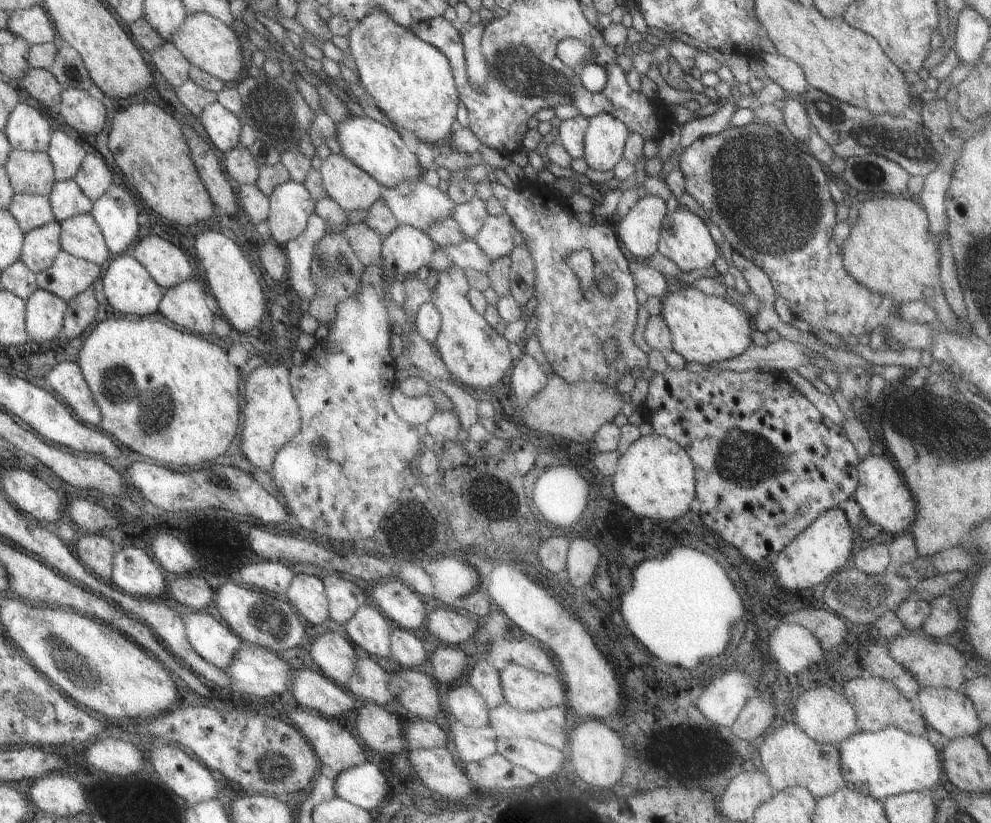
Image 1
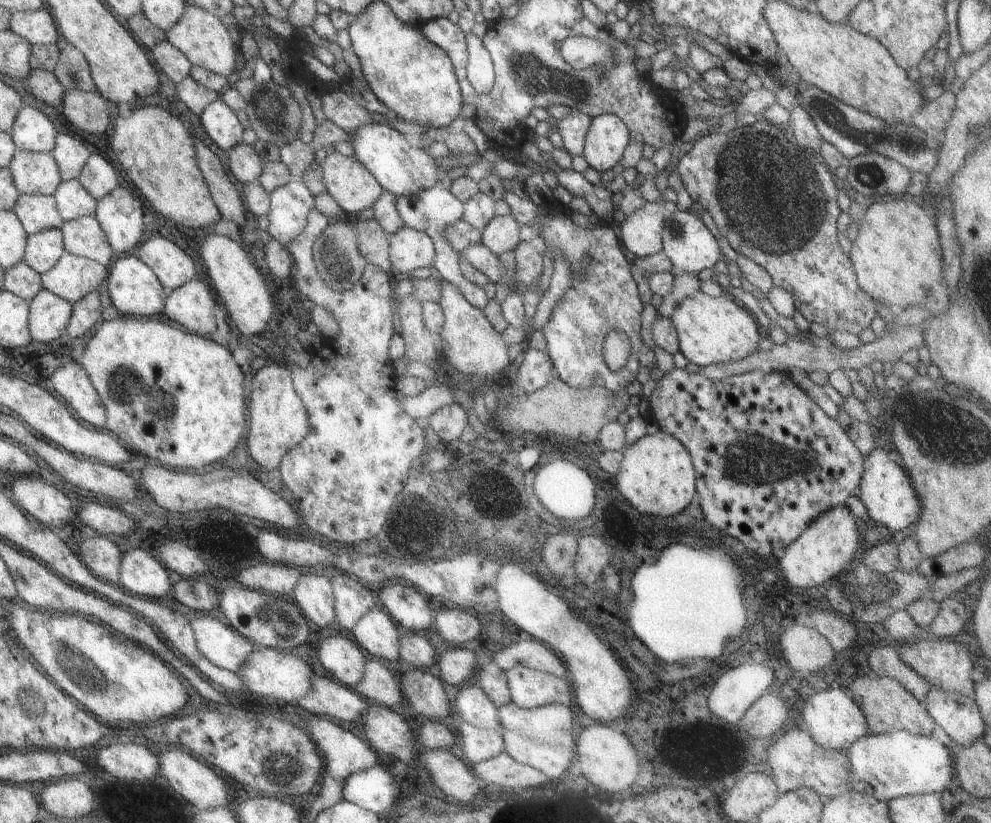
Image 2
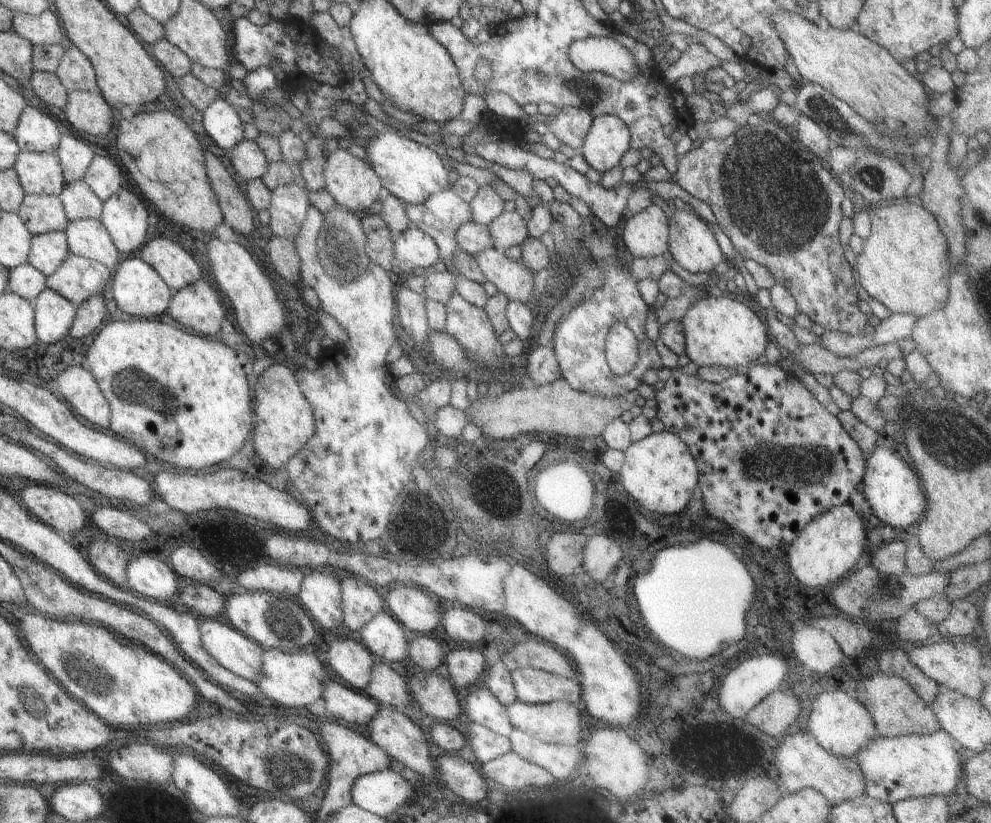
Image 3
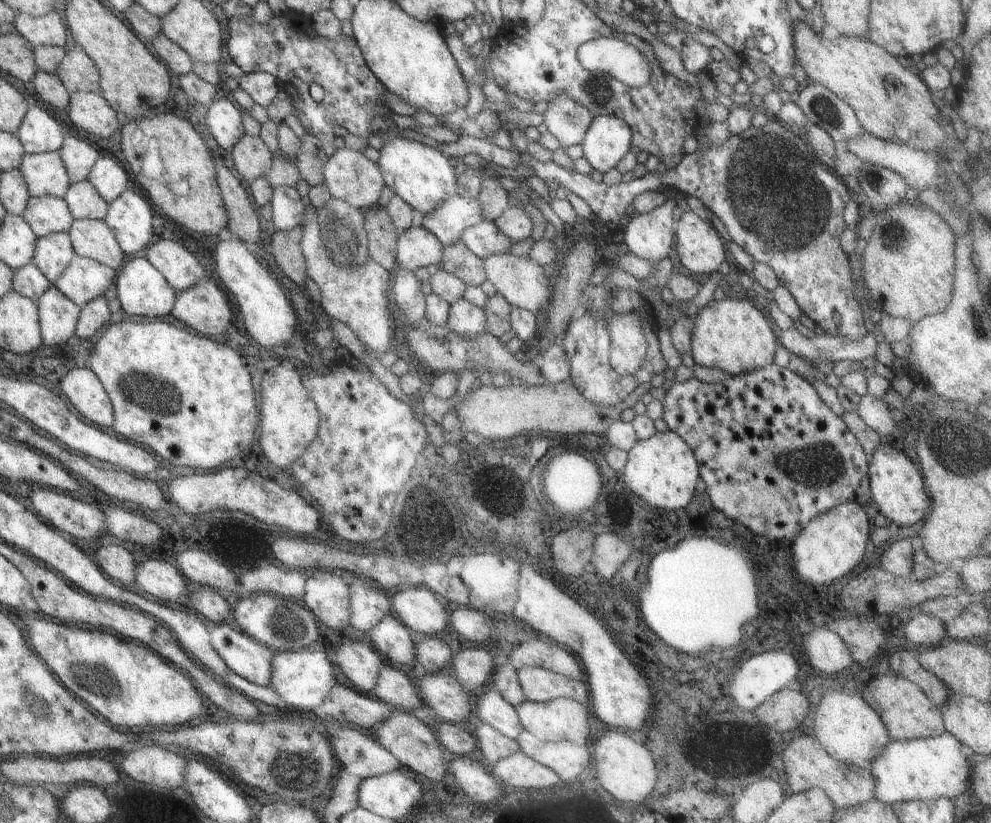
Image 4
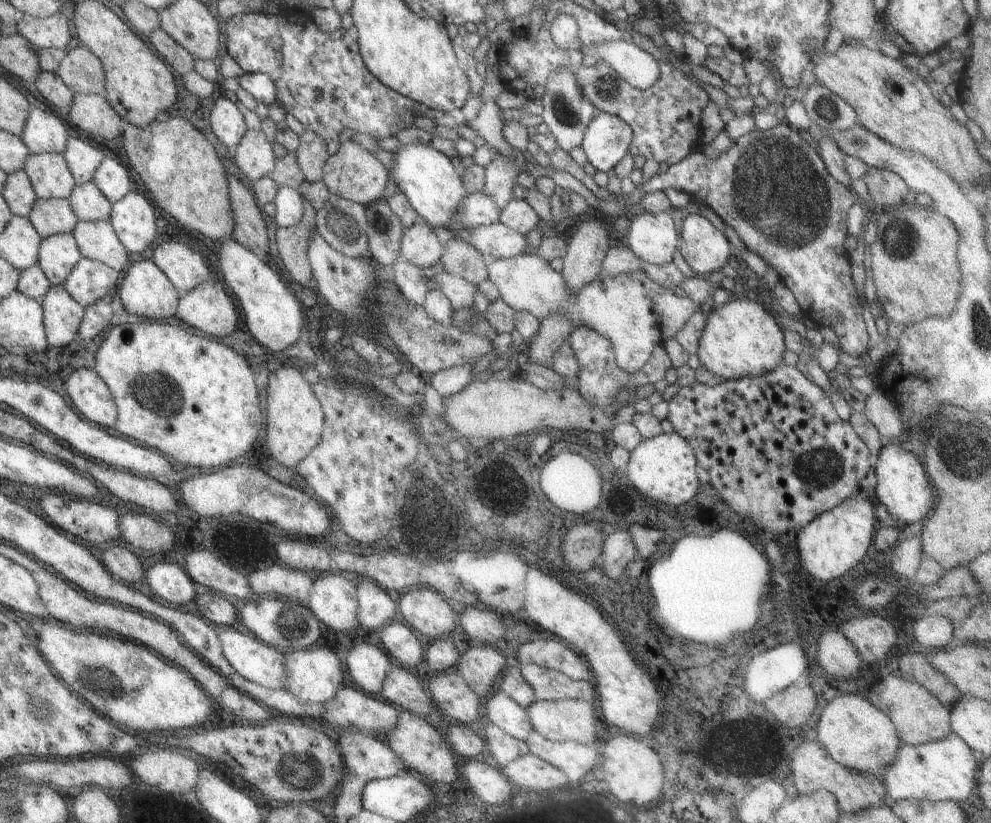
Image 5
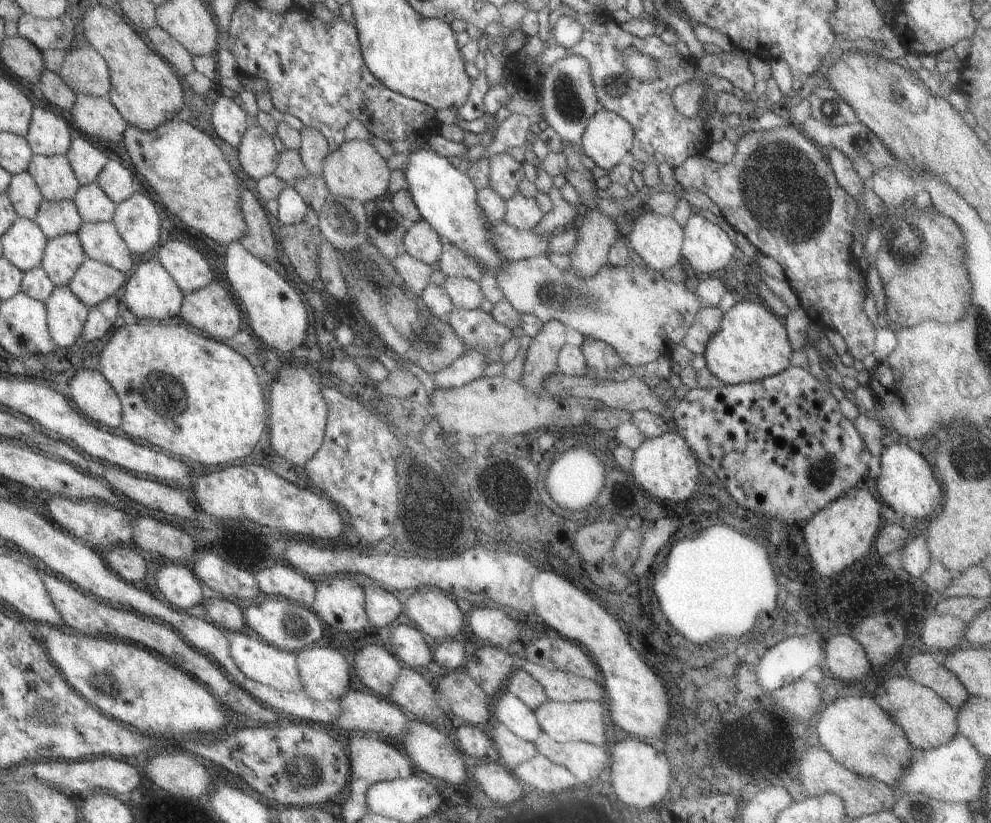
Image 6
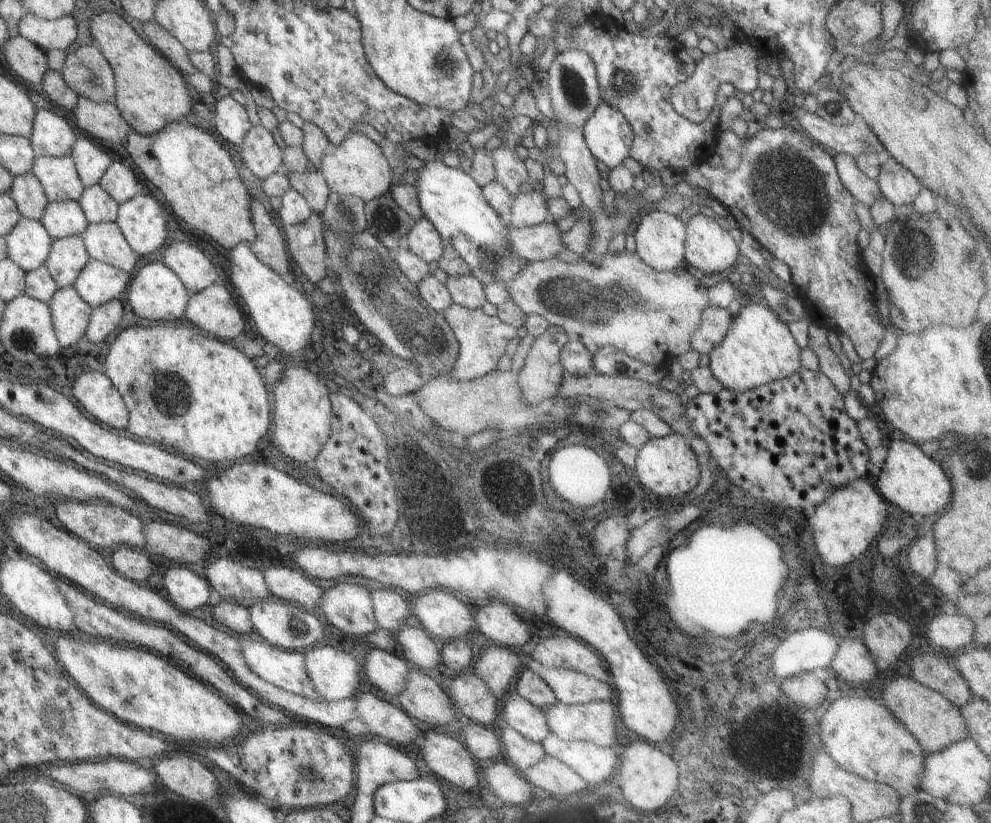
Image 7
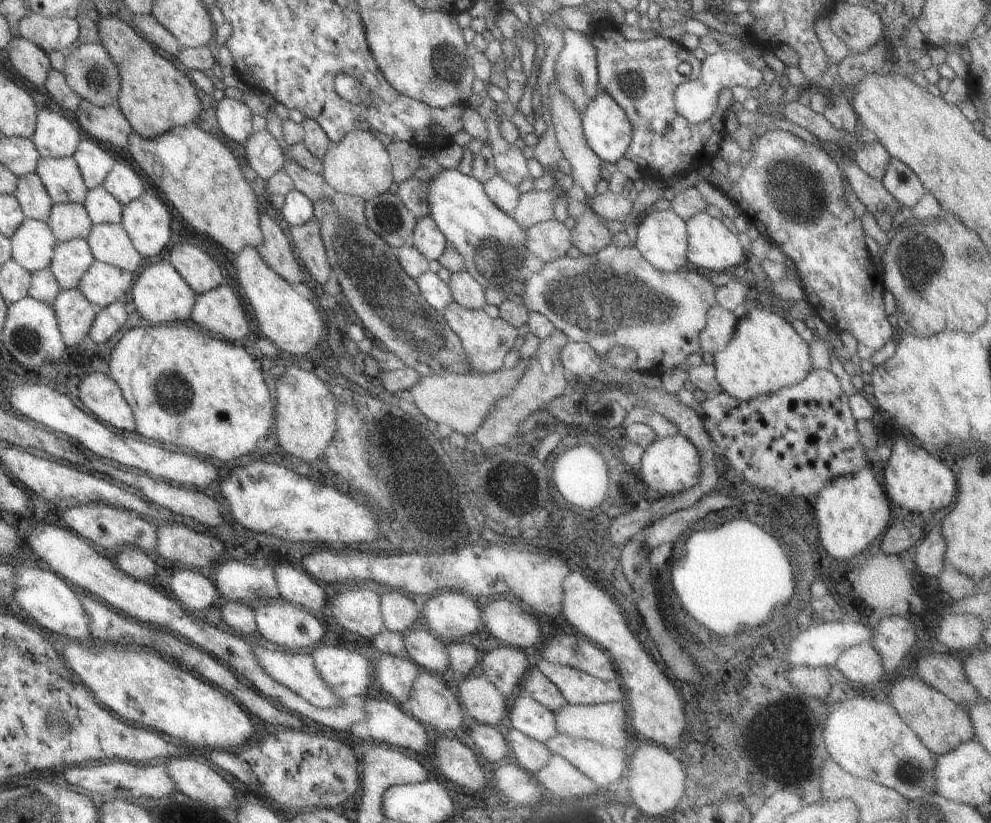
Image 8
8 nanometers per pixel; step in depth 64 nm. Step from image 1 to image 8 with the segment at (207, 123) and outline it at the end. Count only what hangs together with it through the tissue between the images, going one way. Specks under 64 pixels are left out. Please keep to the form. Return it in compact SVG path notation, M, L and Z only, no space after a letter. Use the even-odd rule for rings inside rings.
M224 97L215 106L215 120L221 134L237 144L253 132L251 129L251 111L242 100Z

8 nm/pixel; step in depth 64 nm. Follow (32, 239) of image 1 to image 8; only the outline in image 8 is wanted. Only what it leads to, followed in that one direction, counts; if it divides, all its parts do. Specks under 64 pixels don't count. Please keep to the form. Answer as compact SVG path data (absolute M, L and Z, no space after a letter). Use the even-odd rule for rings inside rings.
M85 239L56 242L47 268L62 289L76 288L79 279L91 266L94 258Z

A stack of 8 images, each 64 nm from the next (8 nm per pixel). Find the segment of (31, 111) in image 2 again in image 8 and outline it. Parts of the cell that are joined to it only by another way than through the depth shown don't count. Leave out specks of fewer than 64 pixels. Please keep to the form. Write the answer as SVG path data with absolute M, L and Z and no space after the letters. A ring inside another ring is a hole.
M38 109L36 125L29 140L40 157L71 157L79 140L73 124L49 109Z

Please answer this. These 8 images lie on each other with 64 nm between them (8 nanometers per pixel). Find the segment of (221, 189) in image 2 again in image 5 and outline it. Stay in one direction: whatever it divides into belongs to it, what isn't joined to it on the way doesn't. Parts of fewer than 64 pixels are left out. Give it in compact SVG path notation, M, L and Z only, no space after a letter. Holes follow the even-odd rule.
M226 174L226 179L234 216L234 232L230 238L250 251L259 248L269 254L264 214L256 205L254 196L236 177Z

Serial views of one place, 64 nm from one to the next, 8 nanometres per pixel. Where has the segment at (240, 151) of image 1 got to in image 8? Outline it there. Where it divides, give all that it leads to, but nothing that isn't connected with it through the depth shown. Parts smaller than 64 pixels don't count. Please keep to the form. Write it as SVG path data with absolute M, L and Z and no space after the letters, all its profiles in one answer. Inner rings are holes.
M266 129L252 132L241 144L251 170L266 180L286 162L283 149Z

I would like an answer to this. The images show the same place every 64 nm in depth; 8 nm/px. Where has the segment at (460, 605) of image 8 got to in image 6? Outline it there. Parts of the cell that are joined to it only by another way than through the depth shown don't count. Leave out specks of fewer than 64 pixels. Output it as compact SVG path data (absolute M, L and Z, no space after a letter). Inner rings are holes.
M417 590L407 596L402 611L429 641L449 640L465 630L465 606L459 606L442 590Z

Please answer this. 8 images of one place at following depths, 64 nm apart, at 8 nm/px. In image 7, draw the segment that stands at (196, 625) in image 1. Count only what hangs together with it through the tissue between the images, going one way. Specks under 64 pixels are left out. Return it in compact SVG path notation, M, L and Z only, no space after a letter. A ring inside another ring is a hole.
M243 633L235 634L235 638L240 644L240 655L243 657L245 664L250 668L250 671L261 680L270 682L272 685L284 691L307 697L312 701L322 700L318 692L309 682L302 651L286 651L274 646L269 646L269 644L265 644L265 642L260 644L259 641L250 640L247 634Z

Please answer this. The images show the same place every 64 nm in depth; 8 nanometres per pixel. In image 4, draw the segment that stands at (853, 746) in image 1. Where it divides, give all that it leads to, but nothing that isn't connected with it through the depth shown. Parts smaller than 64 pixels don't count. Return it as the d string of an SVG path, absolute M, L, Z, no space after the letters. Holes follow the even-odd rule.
M947 731L938 737L909 739L906 741L891 740L883 746L867 770L875 781L875 800L891 806L892 804L911 799L951 799L961 796L965 786L969 785L972 759L961 750L961 743Z

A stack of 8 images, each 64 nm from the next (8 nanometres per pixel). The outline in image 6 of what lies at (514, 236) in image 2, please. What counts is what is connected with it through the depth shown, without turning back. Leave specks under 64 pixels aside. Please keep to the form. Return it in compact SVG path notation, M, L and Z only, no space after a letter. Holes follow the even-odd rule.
M516 192L506 200L502 222L519 230L532 230L544 217L533 197L525 197Z

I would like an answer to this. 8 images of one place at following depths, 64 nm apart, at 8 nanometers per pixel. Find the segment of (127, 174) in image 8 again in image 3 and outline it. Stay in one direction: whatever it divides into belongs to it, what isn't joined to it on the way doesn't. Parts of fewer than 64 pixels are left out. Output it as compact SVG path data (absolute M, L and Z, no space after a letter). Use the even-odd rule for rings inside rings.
M94 156L81 180L91 189L91 192L103 202L123 187L123 176L119 171L117 161Z

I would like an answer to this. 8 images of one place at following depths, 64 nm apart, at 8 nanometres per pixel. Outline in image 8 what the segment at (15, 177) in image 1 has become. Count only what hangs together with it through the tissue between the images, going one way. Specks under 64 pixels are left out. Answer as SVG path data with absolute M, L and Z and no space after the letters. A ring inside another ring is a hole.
M39 157L34 172L54 203L84 201L88 188L71 157Z

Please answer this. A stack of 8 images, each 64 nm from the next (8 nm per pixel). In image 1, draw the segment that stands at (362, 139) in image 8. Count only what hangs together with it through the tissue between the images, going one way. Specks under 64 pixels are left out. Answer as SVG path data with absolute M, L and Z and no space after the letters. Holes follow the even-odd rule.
M330 153L318 171L326 195L347 213L366 210L380 198L382 186L343 155Z

